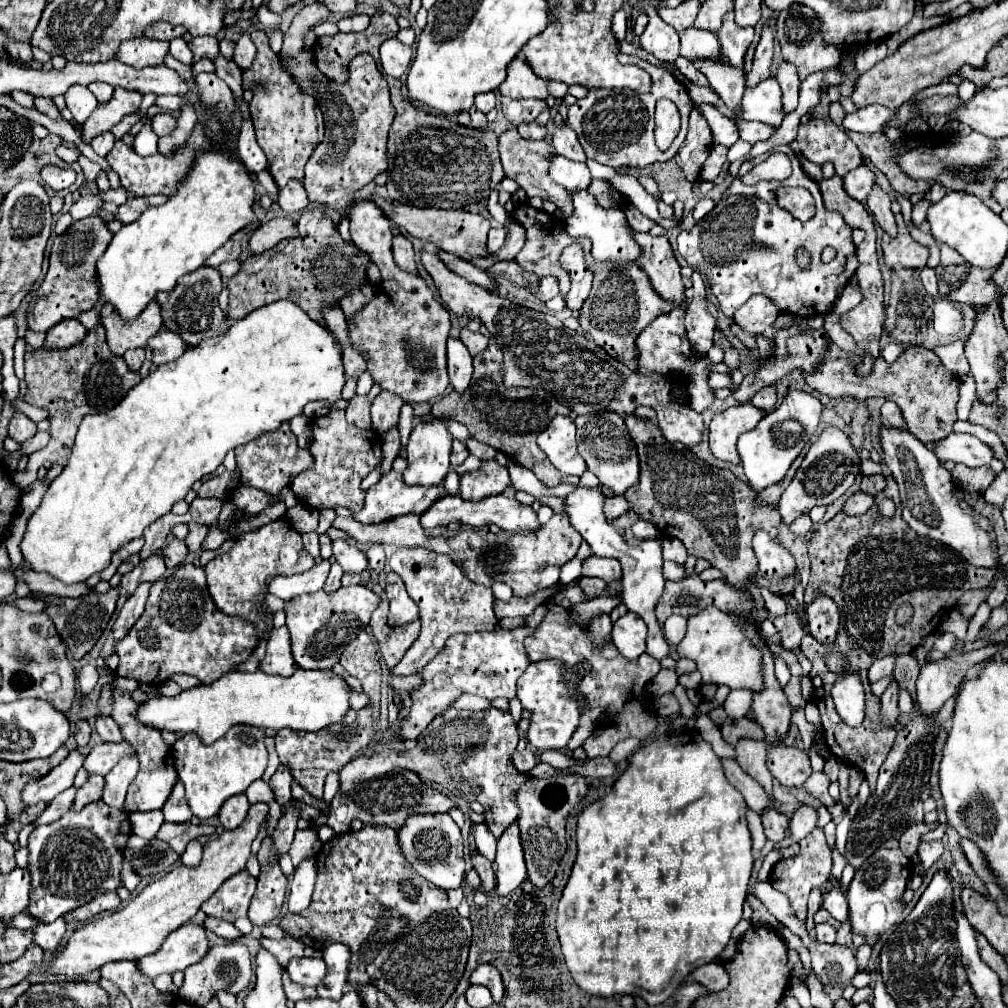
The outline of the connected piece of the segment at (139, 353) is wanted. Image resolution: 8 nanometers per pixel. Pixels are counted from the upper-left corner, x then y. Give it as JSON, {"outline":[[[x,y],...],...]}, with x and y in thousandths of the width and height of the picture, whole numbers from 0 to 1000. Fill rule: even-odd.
{"outline":[[[128,346],[128,348],[122,352],[122,356],[124,356],[124,360],[128,362],[130,368],[136,368],[136,370],[138,370],[140,360],[142,360],[142,356],[144,356],[144,346]]]}

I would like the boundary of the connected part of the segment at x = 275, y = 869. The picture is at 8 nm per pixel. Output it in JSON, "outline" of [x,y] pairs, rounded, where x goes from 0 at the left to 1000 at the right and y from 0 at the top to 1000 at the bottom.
{"outline":[[[269,830],[261,832],[259,842],[255,846],[255,852],[259,856],[259,868],[255,870],[255,884],[249,892],[247,900],[247,914],[255,920],[261,920],[269,916],[273,910],[277,910],[285,885],[285,870],[279,866],[277,858],[267,858],[267,846],[269,846]]]}

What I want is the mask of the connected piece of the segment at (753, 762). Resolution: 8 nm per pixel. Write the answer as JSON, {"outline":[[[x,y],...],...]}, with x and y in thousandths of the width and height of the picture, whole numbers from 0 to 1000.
{"outline":[[[735,733],[731,737],[731,749],[729,755],[733,757],[733,761],[745,769],[757,783],[759,787],[763,787],[765,795],[767,795],[767,779],[765,779],[765,767],[759,759],[759,737],[757,735],[747,735],[747,733]]]}

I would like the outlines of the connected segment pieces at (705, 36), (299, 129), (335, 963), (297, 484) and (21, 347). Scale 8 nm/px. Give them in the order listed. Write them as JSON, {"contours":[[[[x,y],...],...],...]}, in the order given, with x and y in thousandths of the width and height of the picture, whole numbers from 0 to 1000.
{"contours":[[[[689,27],[678,29],[674,35],[676,35],[676,57],[684,61],[699,57],[707,57],[707,61],[711,61],[711,57],[717,57],[711,35]]],[[[251,29],[249,39],[255,47],[255,57],[251,61],[251,66],[241,72],[241,86],[245,86],[247,74],[257,78],[257,84],[249,98],[249,118],[253,124],[255,142],[265,154],[265,168],[269,170],[273,182],[281,188],[287,178],[301,178],[301,162],[305,162],[313,144],[316,142],[313,120],[314,100],[313,96],[301,92],[291,74],[281,68],[277,55],[269,51],[267,37],[261,29]]],[[[330,936],[324,941],[320,941],[320,951],[324,955],[324,969],[318,979],[314,979],[316,989],[324,989],[334,993],[344,977],[346,967],[346,939],[338,936]]],[[[328,406],[320,414],[313,414],[309,420],[309,441],[307,449],[313,459],[307,467],[302,467],[293,473],[289,479],[291,489],[303,501],[313,505],[334,505],[344,503],[350,509],[360,505],[362,487],[356,485],[358,477],[376,461],[378,455],[378,434],[370,426],[358,426],[346,422],[342,418],[342,408]]],[[[18,335],[14,343],[14,367],[19,378],[24,377],[24,352],[26,349],[26,338]]]]}

